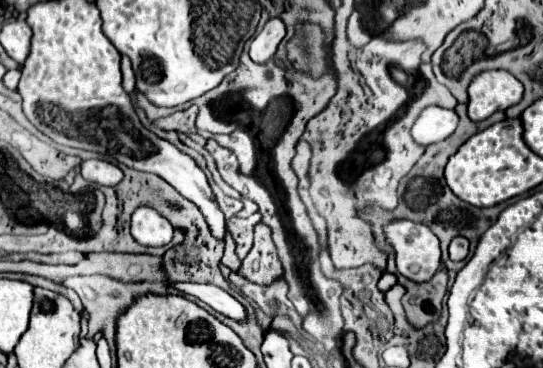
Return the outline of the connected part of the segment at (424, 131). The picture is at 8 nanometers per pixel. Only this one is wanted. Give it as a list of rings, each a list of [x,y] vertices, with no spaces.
[[[430,106],[414,122],[412,138],[418,144],[428,146],[428,144],[434,144],[434,142],[448,138],[456,130],[456,124],[458,124],[458,116],[454,110]]]

